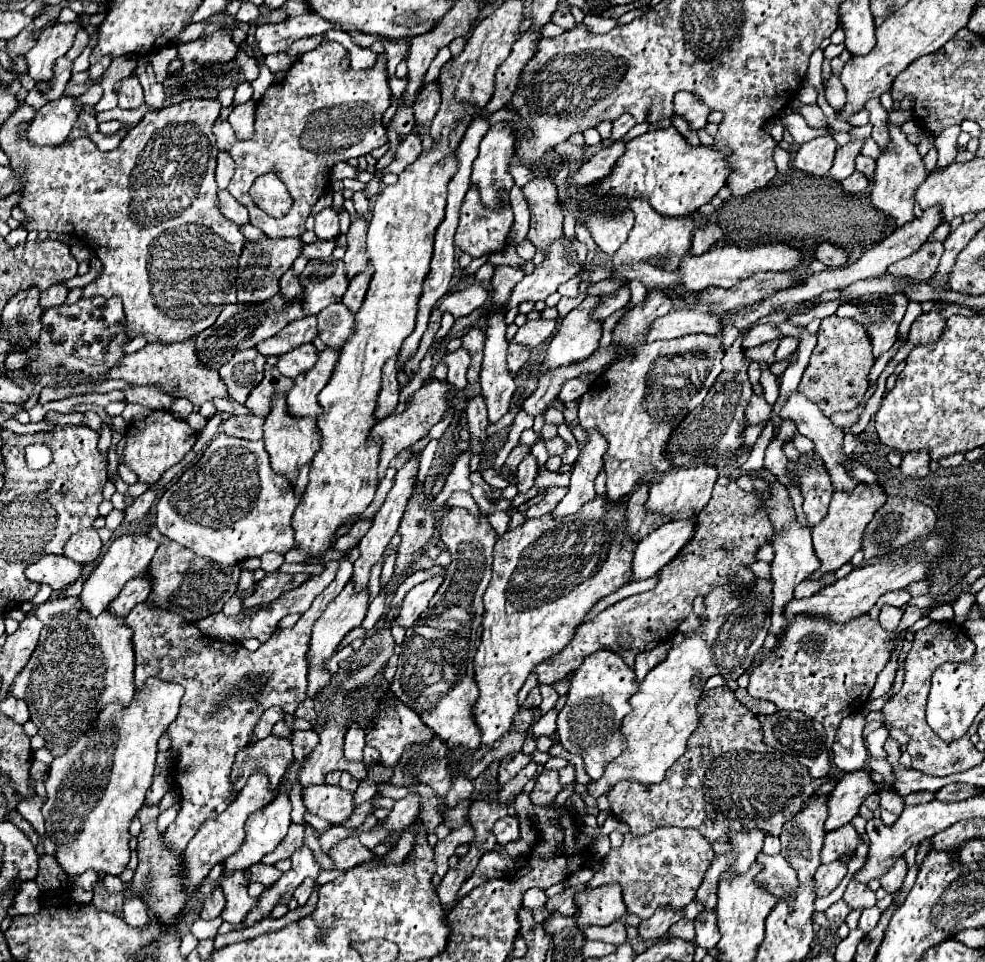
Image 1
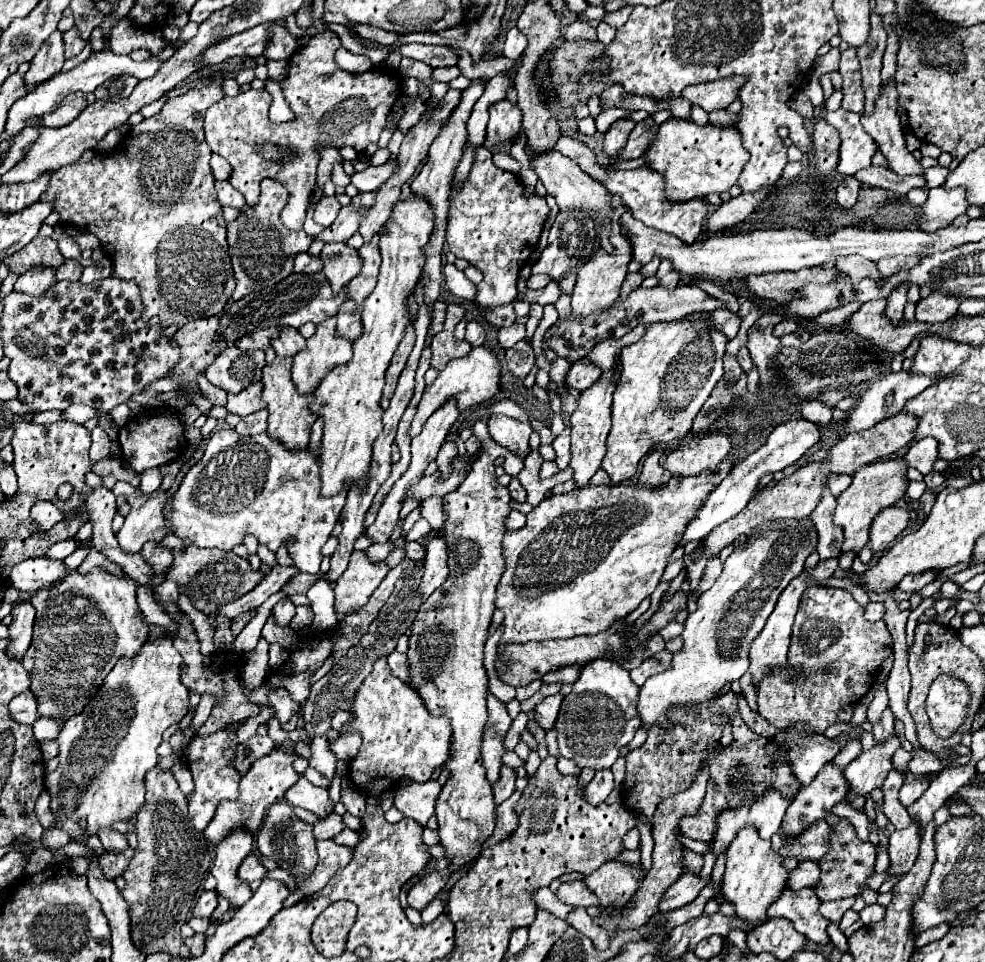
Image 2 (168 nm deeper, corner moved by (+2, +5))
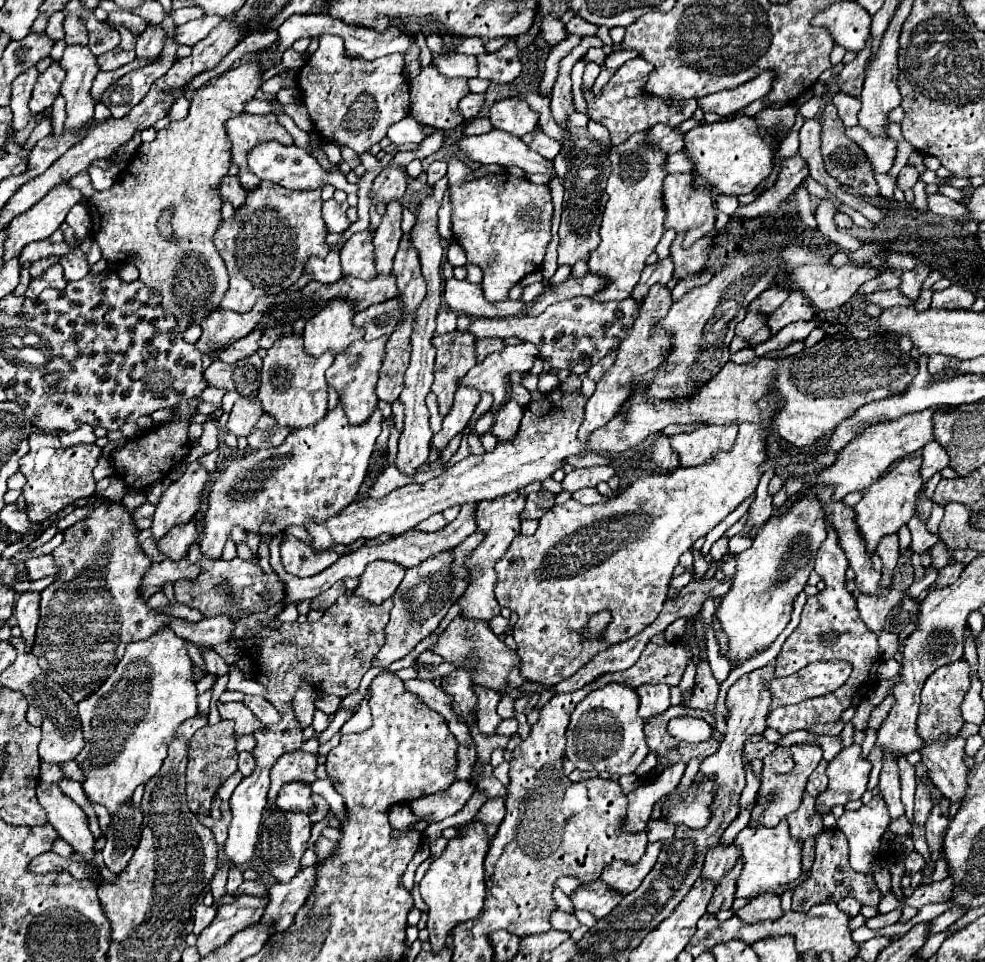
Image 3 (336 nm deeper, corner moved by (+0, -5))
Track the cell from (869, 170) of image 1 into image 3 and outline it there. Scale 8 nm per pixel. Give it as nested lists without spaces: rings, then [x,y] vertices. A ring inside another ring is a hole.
[[[941,194],[929,196],[929,210],[935,212],[935,214],[941,214],[941,216],[953,216],[953,218],[969,216],[969,210],[965,210],[965,208],[967,208],[965,204],[953,202],[951,198],[941,196]]]

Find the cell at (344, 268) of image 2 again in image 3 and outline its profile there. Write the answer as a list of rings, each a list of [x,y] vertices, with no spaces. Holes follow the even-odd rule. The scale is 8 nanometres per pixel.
[[[371,226],[363,232],[353,234],[341,248],[341,266],[343,272],[355,278],[373,278],[375,270],[375,252],[373,252],[373,232]]]

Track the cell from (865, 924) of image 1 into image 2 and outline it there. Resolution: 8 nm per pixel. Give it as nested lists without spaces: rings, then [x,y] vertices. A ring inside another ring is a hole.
[[[869,904],[869,906],[865,906],[865,908],[859,912],[859,918],[861,918],[863,924],[879,922],[883,916],[885,916],[885,908],[879,906],[879,904]]]

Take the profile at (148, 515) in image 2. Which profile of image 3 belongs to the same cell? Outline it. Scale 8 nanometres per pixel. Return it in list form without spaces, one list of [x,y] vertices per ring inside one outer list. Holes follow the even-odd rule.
[[[193,462],[187,466],[185,474],[173,482],[157,504],[155,518],[151,524],[153,538],[161,540],[173,526],[189,522],[203,504],[203,492],[209,482],[209,472]]]

